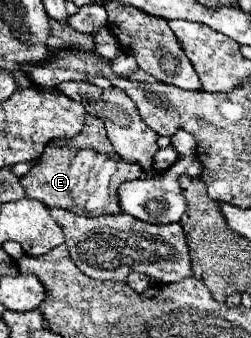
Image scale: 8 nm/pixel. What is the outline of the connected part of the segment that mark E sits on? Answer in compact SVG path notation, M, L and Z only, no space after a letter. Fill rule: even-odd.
M87 114L83 130L75 138L53 140L53 144L45 146L43 154L35 160L33 168L27 172L27 176L21 178L21 186L25 188L25 194L29 198L43 202L47 208L63 208L79 216L101 216L121 212L117 200L117 186L125 180L135 180L139 176L143 176L141 166L119 160L119 156L111 148L103 120ZM87 192L91 196L107 196L107 198L89 198Z

